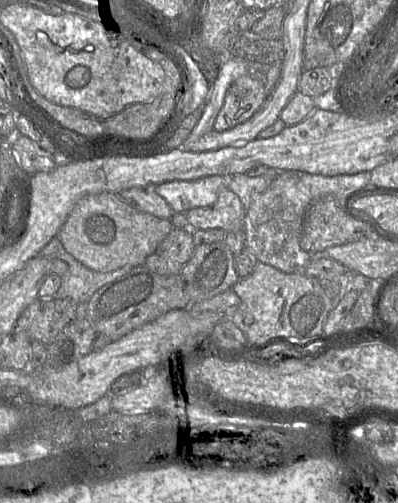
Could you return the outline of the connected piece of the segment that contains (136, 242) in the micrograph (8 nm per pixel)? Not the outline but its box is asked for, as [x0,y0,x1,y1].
[60,192,173,272]

